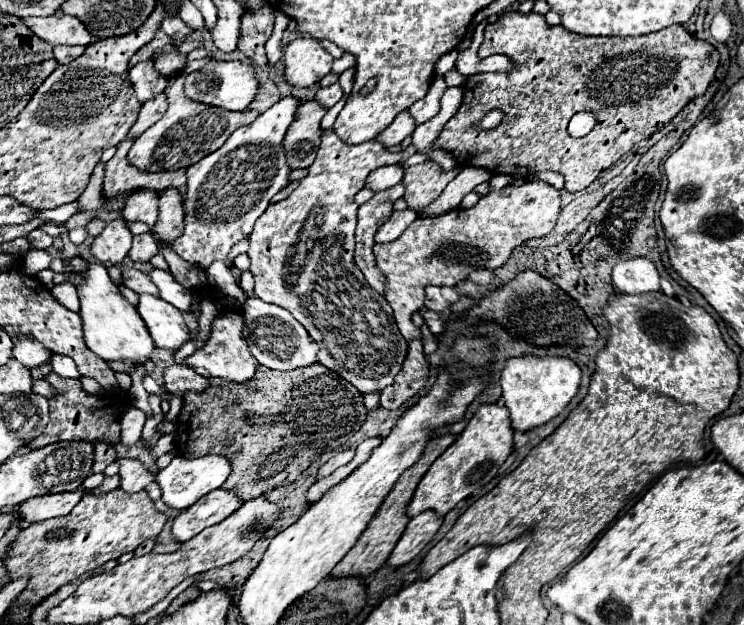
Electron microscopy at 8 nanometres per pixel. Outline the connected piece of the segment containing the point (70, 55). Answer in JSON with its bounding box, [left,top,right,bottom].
[53,45,83,65]

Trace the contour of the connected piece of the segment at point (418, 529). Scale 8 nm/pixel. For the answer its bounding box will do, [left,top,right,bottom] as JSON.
[387,511,443,567]

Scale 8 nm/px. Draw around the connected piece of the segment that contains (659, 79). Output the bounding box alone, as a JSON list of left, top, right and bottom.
[435,11,719,193]

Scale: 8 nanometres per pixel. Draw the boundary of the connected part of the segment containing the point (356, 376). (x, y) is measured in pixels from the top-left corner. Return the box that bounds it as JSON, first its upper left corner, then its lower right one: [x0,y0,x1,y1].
[247,131,407,393]

